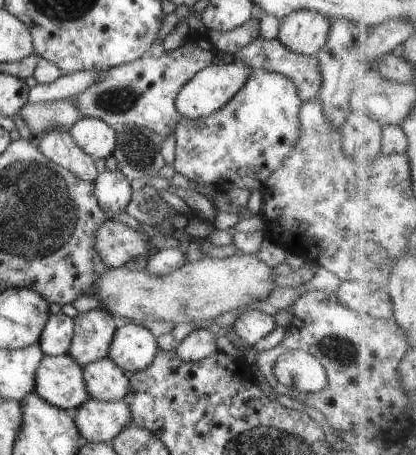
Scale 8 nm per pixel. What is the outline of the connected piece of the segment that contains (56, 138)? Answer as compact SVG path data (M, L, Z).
M53 129L36 137L37 147L55 164L66 168L77 178L94 182L98 177L95 159L85 154L67 130Z

